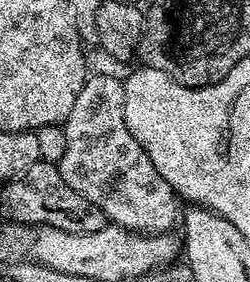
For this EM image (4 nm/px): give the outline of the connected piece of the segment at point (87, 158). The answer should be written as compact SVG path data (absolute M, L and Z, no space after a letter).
M92 74L87 78L81 93L77 93L77 101L73 101L73 109L69 109L69 117L64 119L61 124L64 155L57 162L57 166L61 177L65 177L65 185L69 185L69 189L75 189L81 197L85 197L85 201L92 203L102 213L104 220L110 221L116 227L122 227L125 231L134 231L145 235L167 233L172 230L171 226L174 223L176 226L177 220L181 215L181 210L179 211L179 206L181 205L177 200L174 189L169 185L169 181L165 181L165 177L161 177L161 173L157 173L157 165L153 165L153 161L149 161L149 153L145 149L141 149L137 137L133 137L133 133L129 133L129 129L125 125L125 117L123 116L123 85L124 80L122 78L114 79L111 75Z

